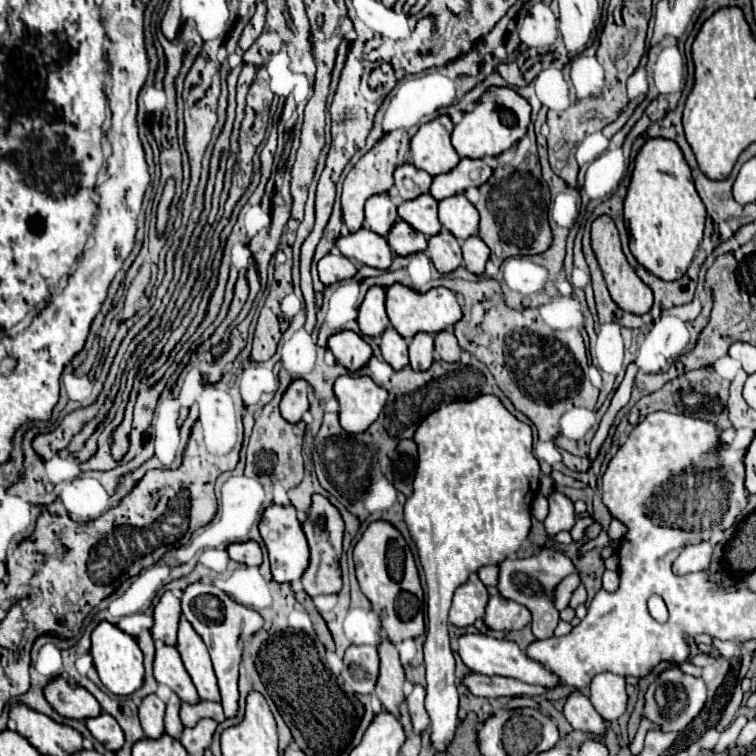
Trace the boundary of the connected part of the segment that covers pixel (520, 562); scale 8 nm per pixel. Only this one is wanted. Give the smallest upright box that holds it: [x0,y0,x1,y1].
[497,549,576,639]

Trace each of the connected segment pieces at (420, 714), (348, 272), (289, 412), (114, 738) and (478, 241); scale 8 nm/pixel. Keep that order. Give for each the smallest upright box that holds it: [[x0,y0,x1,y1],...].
[[407,685,429,733],[317,249,357,285],[281,379,309,423],[85,711,123,751],[461,235,489,275]]

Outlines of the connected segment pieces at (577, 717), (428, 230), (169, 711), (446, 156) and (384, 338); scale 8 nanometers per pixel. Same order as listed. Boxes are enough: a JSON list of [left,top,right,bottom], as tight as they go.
[[563,691,603,737],[399,193,441,235],[165,693,183,739],[411,115,459,175],[379,327,409,371]]

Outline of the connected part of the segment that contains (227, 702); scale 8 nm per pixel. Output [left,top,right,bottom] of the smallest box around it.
[181,581,263,717]

